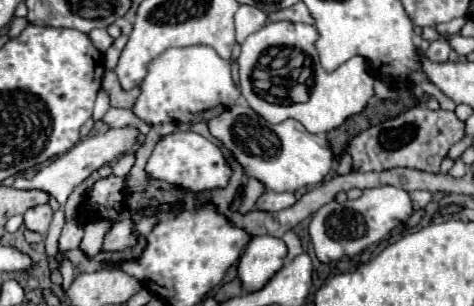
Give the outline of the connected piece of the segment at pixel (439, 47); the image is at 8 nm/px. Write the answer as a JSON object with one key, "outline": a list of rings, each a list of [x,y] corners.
{"outline":[[[431,41],[431,45],[429,45],[429,49],[425,51],[425,55],[427,55],[429,59],[433,59],[433,61],[447,61],[449,51],[451,51],[451,47],[449,47],[447,41]]]}

